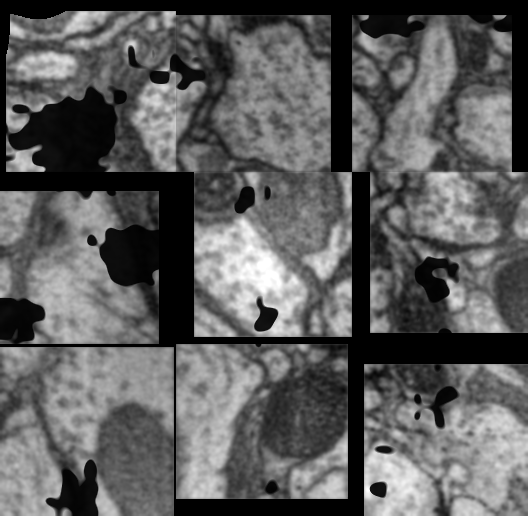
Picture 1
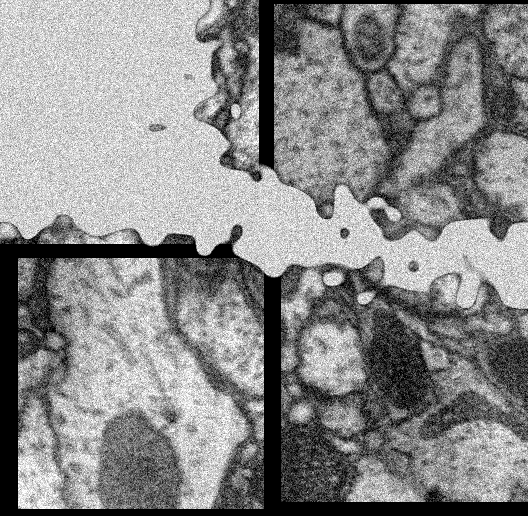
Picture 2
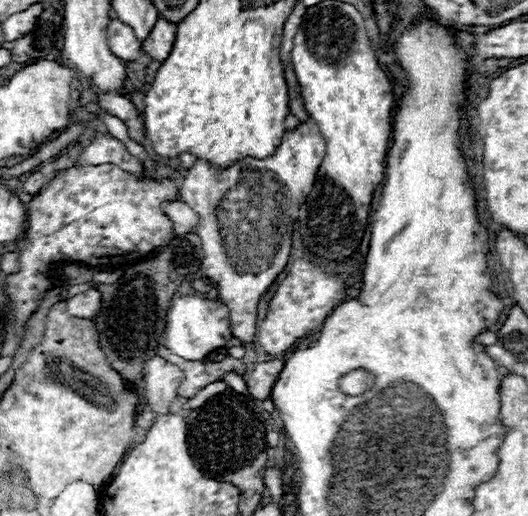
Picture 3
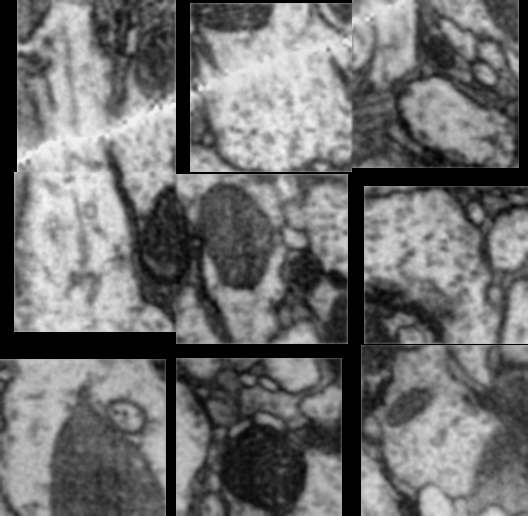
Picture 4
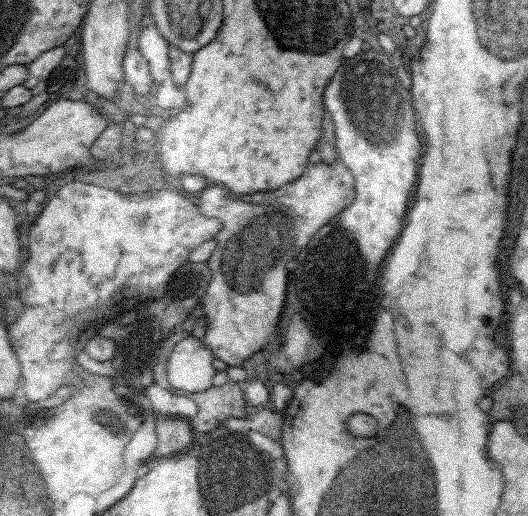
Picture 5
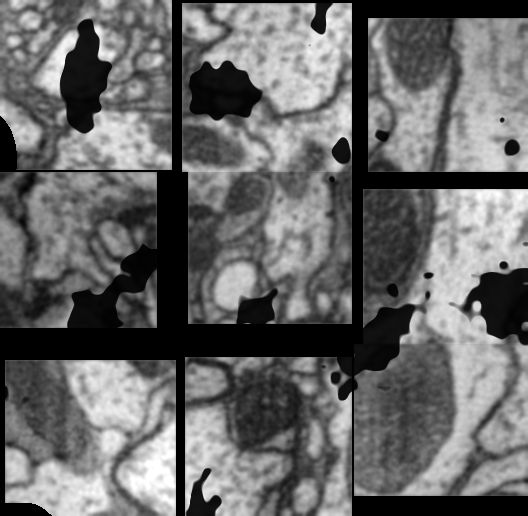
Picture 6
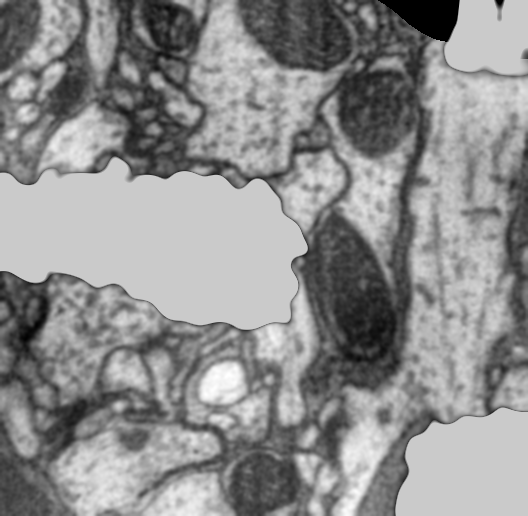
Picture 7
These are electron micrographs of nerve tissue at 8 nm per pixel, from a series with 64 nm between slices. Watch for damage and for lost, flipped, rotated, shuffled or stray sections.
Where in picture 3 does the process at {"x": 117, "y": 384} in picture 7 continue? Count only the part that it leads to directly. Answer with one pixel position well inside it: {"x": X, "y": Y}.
{"x": 86, "y": 305}

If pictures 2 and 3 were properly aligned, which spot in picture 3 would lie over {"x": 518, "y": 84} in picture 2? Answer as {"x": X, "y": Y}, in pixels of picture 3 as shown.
{"x": 31, "y": 11}

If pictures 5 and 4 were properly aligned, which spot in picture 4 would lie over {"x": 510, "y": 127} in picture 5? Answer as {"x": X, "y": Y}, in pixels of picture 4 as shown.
{"x": 23, "y": 91}

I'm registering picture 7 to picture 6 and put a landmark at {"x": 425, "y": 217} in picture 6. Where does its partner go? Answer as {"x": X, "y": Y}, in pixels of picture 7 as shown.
{"x": 394, "y": 280}

